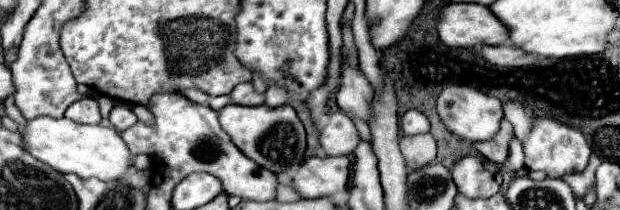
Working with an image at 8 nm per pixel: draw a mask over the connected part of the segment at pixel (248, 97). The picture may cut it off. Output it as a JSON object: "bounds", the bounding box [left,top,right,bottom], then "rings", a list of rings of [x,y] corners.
{"bounds":[230,81,264,105],"rings":[[[252,81],[240,83],[238,87],[234,87],[230,97],[232,97],[232,103],[240,103],[240,105],[262,105],[264,103],[264,93],[256,93]]]}

